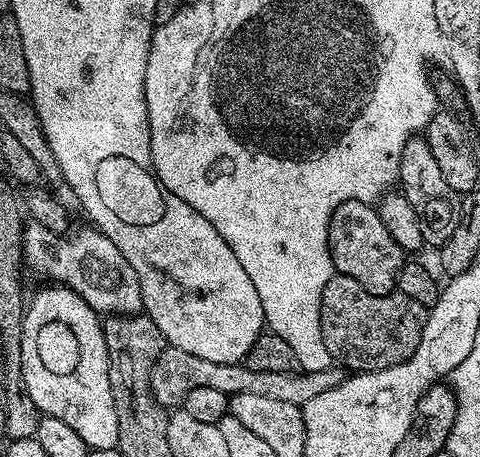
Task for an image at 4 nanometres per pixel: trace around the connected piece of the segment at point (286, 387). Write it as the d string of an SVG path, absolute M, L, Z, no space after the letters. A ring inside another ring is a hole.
M172 347L162 348L159 359L151 371L151 391L153 398L162 407L177 407L184 402L187 391L191 387L216 387L230 395L267 395L267 399L279 399L283 403L295 403L303 406L307 399L315 399L315 395L323 395L331 387L343 380L340 368L324 369L323 371L251 371L244 363L210 363L207 359L199 359L199 355L190 355L188 351L179 351ZM305 372L305 373L301 373ZM341 372L341 373L340 373Z

